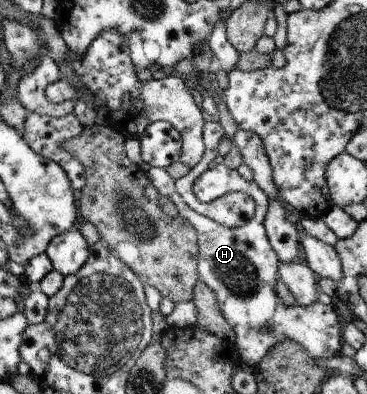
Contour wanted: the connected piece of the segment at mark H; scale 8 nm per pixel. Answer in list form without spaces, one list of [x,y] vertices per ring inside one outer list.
[[[220,163],[206,170],[195,180],[194,193],[203,203],[211,202],[227,192],[247,192],[256,202],[253,218],[242,227],[231,228],[194,211],[177,191],[175,180],[161,167],[150,167],[147,171],[151,182],[164,197],[170,198],[183,217],[196,230],[198,238],[197,270],[200,280],[215,291],[218,306],[226,321],[235,331],[235,344],[241,354],[241,362],[254,367],[270,352],[273,346],[286,339],[304,346],[315,359],[331,358],[340,354],[342,332],[336,308],[324,305],[318,300],[306,307],[287,305],[278,295],[281,260],[271,246],[266,233],[266,214],[269,212],[270,199],[255,181],[245,182],[237,169]]]

